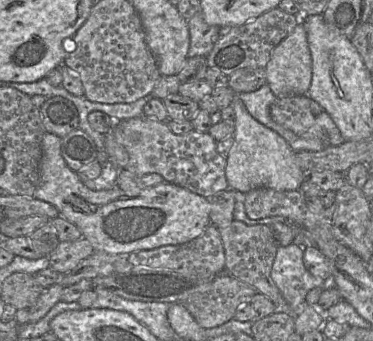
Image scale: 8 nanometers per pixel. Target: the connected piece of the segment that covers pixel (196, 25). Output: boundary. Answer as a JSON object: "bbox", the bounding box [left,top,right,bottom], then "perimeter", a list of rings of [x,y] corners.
{"bbox":[187,12,221,58],"perimeter":[[[201,12],[196,13],[191,19],[187,20],[187,23],[190,35],[188,58],[206,57],[218,40],[221,28],[207,24]]]}

